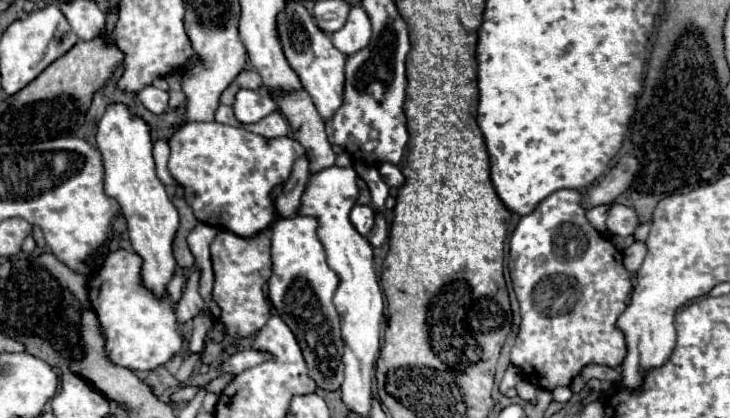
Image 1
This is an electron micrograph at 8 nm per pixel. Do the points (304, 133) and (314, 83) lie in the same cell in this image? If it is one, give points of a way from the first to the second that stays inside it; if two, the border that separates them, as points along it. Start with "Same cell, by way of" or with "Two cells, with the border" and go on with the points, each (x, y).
Two cells, with the border (303, 89), (307, 90), (307, 93), (311, 96), (311, 99), (313, 100), (313, 105), (315, 105), (315, 109), (317, 109), (319, 115), (324, 120)

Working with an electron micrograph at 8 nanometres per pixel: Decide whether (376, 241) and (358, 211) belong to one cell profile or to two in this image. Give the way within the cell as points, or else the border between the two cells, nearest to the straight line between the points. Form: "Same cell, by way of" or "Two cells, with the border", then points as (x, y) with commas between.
Two cells, with the border (366, 237), (373, 228), (374, 218), (376, 214)

